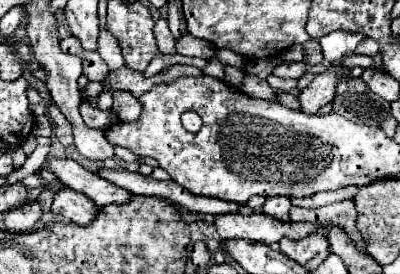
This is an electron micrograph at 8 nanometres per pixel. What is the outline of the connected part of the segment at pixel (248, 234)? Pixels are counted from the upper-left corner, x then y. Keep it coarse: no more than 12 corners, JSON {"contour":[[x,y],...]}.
{"contour":[[217,214],[221,240],[275,244],[297,240],[319,228],[305,222],[281,224],[265,214]]}

